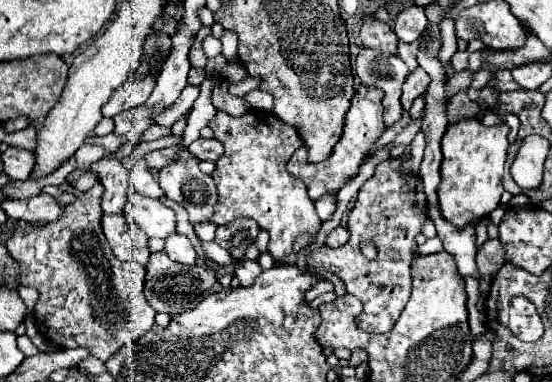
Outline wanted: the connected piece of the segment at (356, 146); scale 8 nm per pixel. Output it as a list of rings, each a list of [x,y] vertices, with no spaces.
[[[359,86],[355,96],[351,98],[351,108],[345,116],[345,130],[343,130],[343,136],[341,140],[335,144],[333,152],[329,154],[327,160],[323,162],[317,162],[317,164],[311,164],[307,160],[307,146],[301,146],[293,156],[291,160],[287,162],[287,170],[295,176],[295,178],[301,178],[309,190],[309,196],[317,202],[321,196],[325,194],[337,194],[353,176],[357,176],[359,172],[359,166],[363,164],[363,160],[367,158],[369,150],[373,148],[375,140],[385,132],[385,126],[383,126],[383,106],[381,106],[381,98],[383,98],[383,92],[375,86]]]

